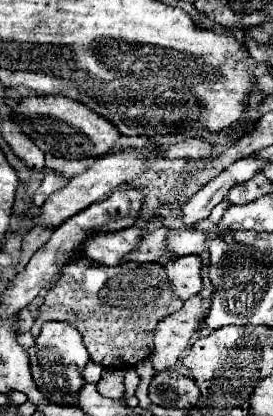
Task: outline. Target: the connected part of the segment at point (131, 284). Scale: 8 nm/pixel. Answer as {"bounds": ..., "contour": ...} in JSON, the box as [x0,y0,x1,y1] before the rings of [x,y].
{"bounds":[31,258,183,370],"contour":[[[81,258],[63,268],[61,278],[47,292],[31,332],[37,338],[43,324],[51,320],[69,322],[81,332],[93,362],[103,368],[131,370],[151,356],[155,322],[179,308],[183,308],[183,300],[171,292],[165,266],[157,262],[123,262],[109,268]]]}

